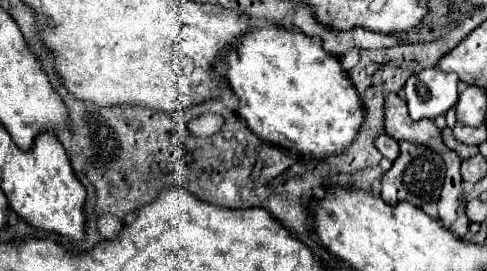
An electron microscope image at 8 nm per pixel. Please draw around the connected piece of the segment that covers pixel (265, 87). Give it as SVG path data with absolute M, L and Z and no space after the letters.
M260 25L260 27L254 27L250 33L244 33L238 37L236 45L228 47L226 55L224 55L224 61L228 65L226 69L226 83L228 87L234 91L234 95L238 97L238 115L246 119L248 127L264 141L268 143L274 143L278 147L284 147L284 149L290 149L302 157L314 157L314 159L324 159L328 155L336 155L336 153L342 153L350 143L352 139L356 137L360 125L362 125L362 109L360 109L360 97L356 93L356 87L352 85L350 77L344 73L340 61L336 55L328 53L324 47L322 47L322 39L320 37L308 37L304 33L300 33L298 29L290 29L290 27L280 27L280 25Z

